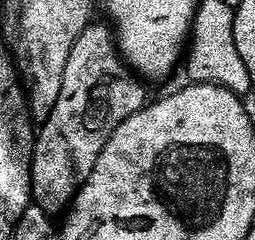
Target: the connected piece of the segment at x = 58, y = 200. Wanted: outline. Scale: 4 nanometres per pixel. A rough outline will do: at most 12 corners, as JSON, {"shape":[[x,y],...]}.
{"shape":[[107,23],[74,38],[32,146],[31,203],[63,213],[144,107]]}

